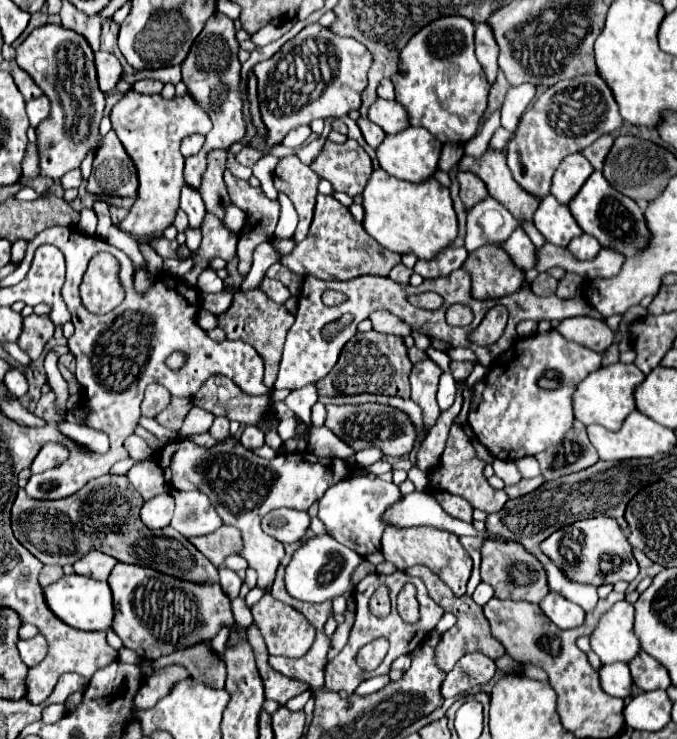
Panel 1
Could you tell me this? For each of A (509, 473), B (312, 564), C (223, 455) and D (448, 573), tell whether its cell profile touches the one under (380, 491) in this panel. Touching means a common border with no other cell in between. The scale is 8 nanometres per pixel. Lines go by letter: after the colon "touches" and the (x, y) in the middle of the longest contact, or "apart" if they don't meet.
A: apart
B: touches (345, 545)
C: touches (348, 477)
D: touches (381, 538)

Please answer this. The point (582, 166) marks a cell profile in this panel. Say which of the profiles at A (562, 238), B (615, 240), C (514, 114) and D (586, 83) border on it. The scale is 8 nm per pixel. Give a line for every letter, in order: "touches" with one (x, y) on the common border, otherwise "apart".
A: touches (557, 200)
B: touches (580, 187)
C: apart
D: touches (557, 168)

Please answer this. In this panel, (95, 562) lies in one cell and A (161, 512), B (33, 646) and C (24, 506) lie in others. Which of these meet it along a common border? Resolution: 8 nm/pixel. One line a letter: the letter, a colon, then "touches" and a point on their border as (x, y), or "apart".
A: apart
B: apart
C: touches (99, 551)

